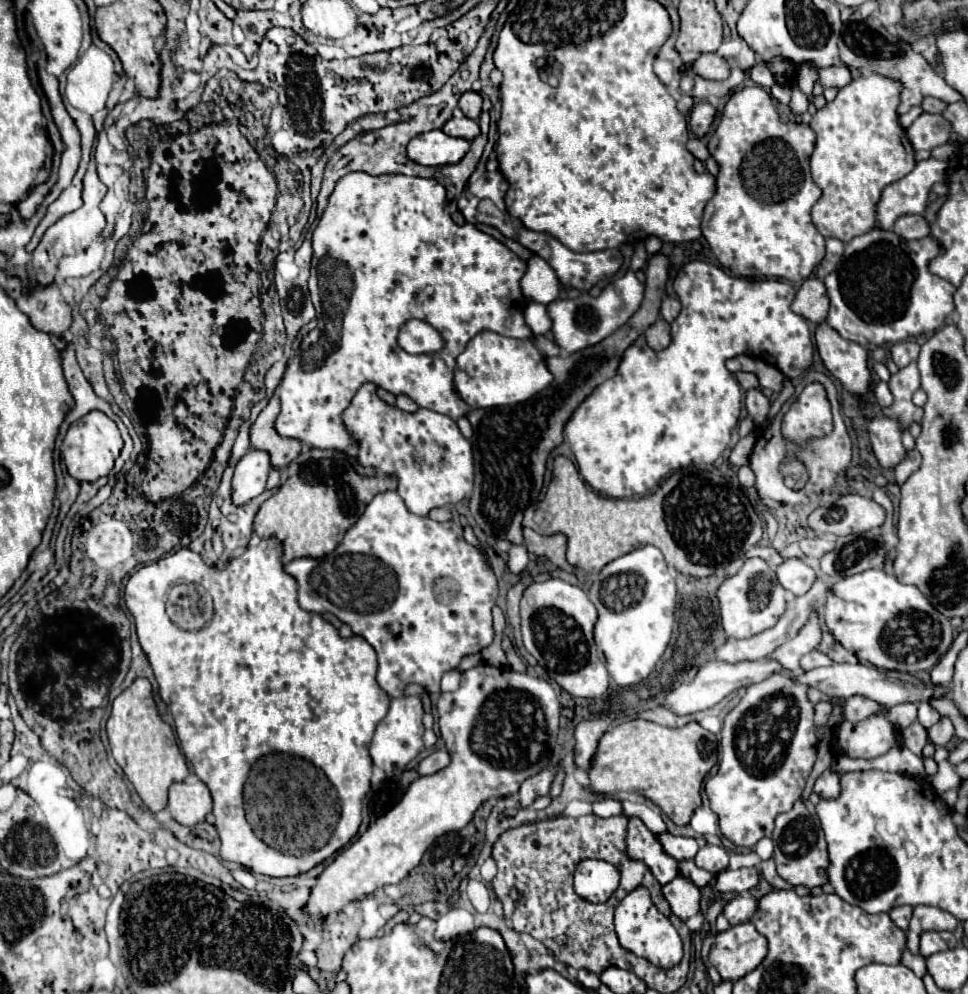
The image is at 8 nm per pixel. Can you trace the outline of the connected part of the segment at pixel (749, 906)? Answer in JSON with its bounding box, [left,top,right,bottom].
[723,893,757,925]

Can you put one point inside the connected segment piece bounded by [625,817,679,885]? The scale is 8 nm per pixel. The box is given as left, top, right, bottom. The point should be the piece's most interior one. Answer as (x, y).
(642, 845)

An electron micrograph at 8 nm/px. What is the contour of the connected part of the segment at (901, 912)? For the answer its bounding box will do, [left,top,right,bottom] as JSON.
[889,905,913,929]

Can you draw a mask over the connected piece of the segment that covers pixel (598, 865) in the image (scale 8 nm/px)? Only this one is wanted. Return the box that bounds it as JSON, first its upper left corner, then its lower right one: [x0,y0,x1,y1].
[575,859,619,903]

